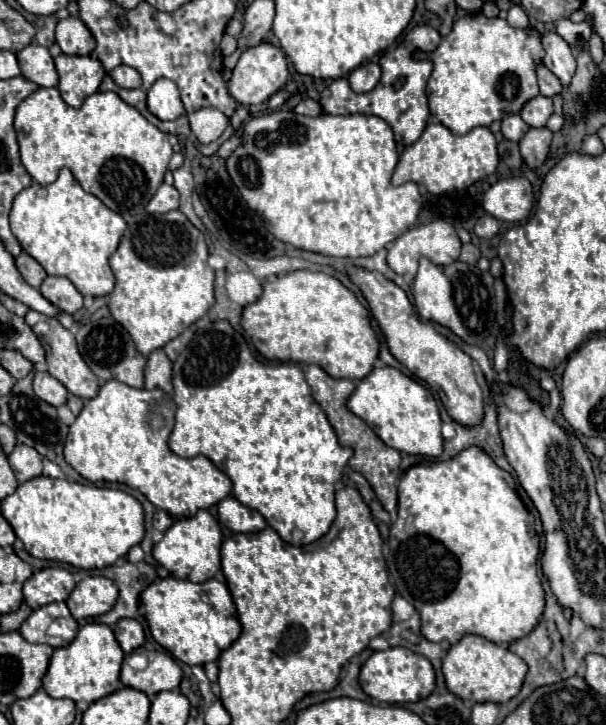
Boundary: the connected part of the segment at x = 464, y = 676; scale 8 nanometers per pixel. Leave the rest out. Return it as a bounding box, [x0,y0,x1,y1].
[442,636,528,702]

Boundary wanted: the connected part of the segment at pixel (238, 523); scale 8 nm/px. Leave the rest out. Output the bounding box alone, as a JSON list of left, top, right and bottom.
[218,496,266,532]

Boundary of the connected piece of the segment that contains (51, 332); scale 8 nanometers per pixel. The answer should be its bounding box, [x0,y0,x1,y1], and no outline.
[24,310,100,400]

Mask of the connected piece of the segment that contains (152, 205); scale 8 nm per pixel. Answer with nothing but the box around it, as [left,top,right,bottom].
[146,184,178,214]

